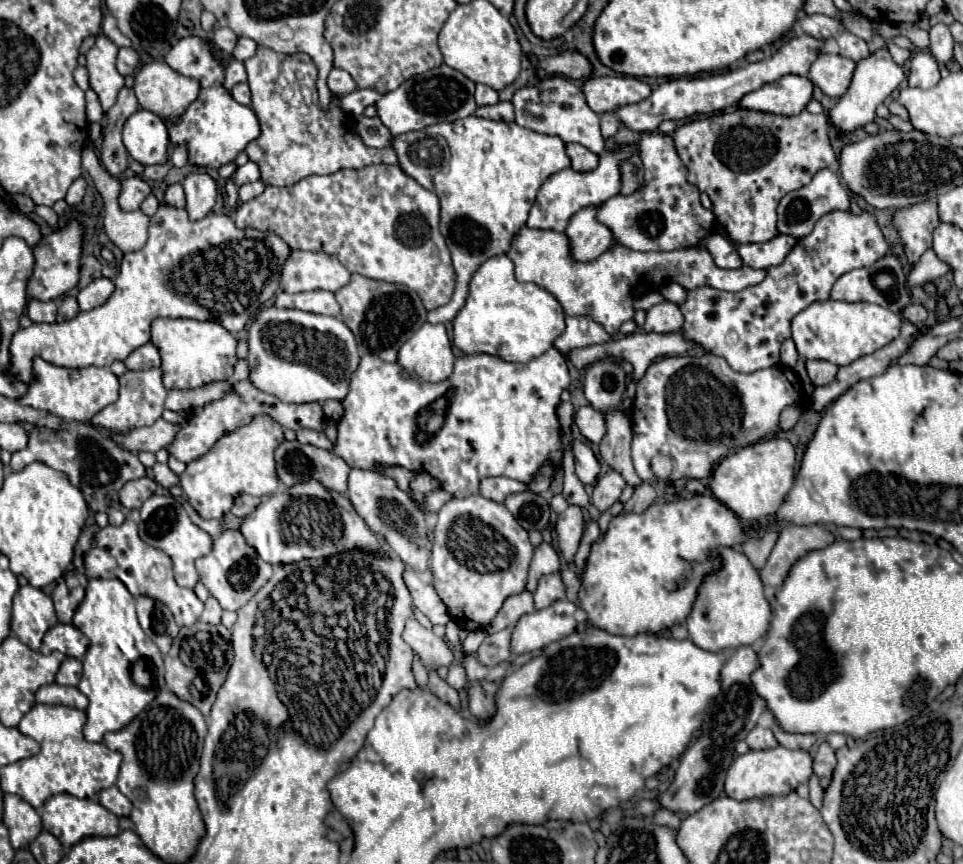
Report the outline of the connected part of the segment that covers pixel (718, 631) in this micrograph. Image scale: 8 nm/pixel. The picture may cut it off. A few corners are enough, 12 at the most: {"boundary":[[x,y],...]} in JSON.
{"boundary":[[741,550],[703,580],[685,622],[709,652],[753,646],[771,608]]}

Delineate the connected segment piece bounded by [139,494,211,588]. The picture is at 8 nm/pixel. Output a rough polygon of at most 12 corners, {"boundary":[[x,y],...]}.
{"boundary":[[173,496],[143,502],[139,536],[173,560],[179,586],[195,588],[195,560],[211,536]]}

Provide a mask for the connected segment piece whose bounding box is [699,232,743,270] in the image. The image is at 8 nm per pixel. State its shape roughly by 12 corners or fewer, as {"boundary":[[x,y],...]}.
{"boundary":[[713,232],[699,242],[719,268],[741,268],[731,240]]}

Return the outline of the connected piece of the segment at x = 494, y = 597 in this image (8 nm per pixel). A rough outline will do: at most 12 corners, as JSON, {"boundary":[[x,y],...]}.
{"boundary":[[453,498],[431,586],[465,630],[527,582],[533,546],[503,504]]}

